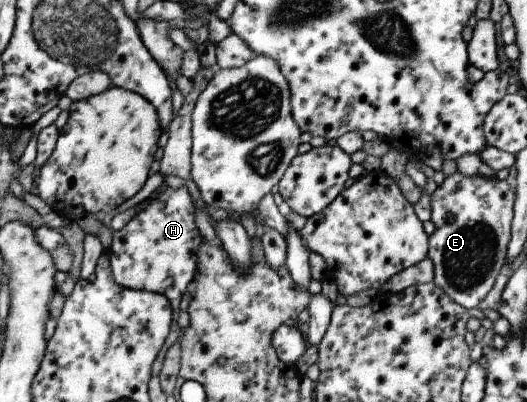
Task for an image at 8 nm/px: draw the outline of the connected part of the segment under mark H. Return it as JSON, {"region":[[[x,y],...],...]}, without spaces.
{"region":[[[163,183],[161,193],[151,199],[127,225],[121,230],[113,231],[112,243],[108,249],[111,275],[113,281],[123,289],[148,291],[167,297],[172,309],[172,325],[165,339],[162,352],[157,355],[151,367],[151,375],[159,375],[165,351],[177,342],[181,328],[177,324],[181,307],[181,297],[185,291],[190,291],[193,277],[197,273],[197,251],[203,243],[195,225],[195,204],[185,186],[171,189]]]}

